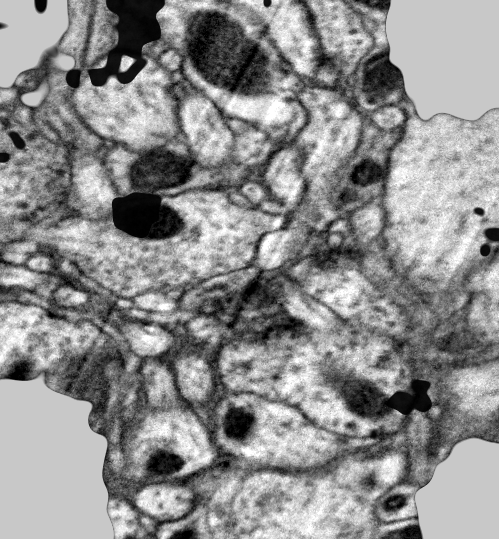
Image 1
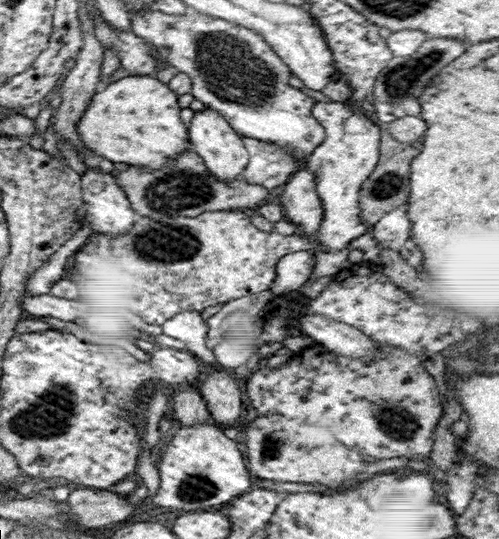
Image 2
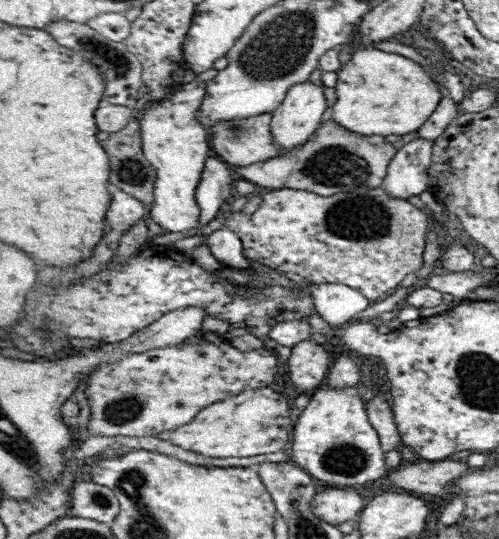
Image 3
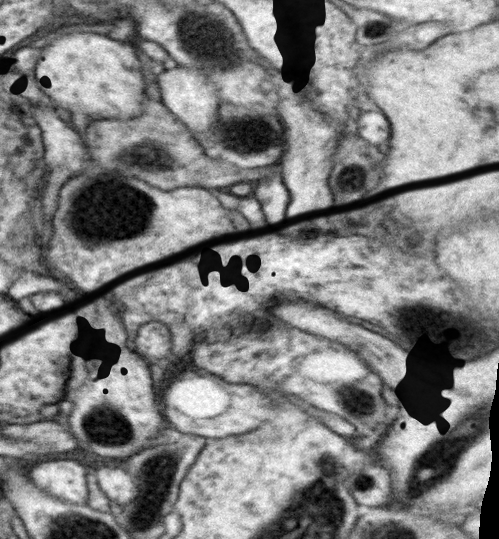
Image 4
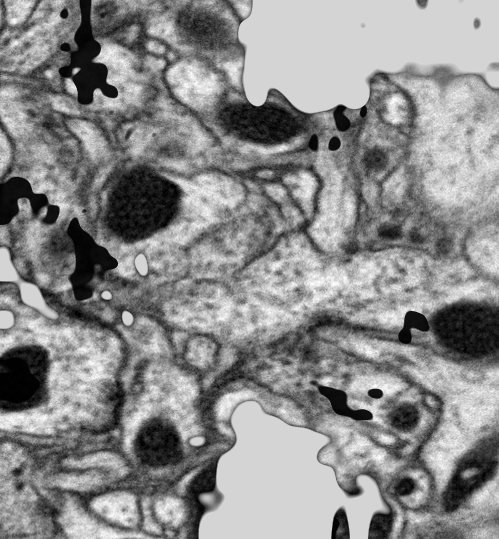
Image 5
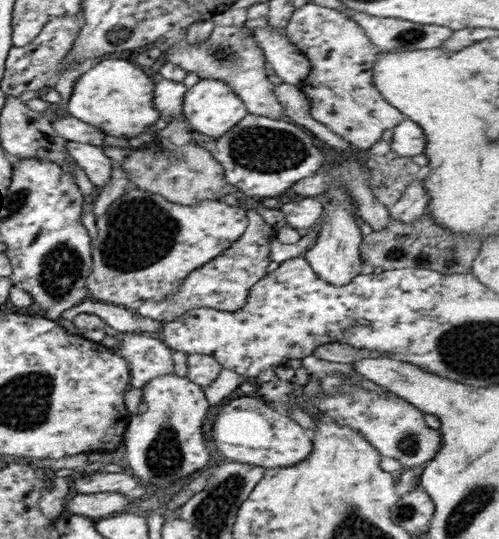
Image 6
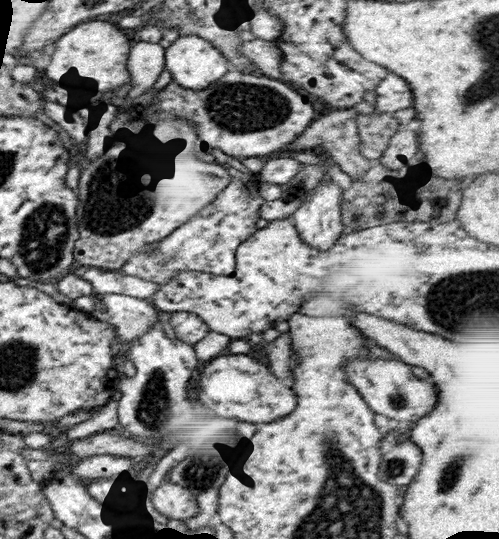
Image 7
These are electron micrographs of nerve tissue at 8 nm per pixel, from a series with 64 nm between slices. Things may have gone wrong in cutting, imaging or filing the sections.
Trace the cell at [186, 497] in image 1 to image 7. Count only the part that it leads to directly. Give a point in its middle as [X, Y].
[172, 499]

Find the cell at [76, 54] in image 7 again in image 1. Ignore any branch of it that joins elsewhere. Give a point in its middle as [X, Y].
[127, 97]

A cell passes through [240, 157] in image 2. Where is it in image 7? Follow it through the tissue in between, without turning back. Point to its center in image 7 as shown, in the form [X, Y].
[195, 64]

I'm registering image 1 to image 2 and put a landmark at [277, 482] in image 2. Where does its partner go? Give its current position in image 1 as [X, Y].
[240, 458]

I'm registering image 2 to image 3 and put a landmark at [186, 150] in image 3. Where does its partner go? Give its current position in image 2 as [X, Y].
[330, 168]

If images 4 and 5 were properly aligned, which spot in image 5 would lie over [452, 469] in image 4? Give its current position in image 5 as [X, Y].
[494, 466]

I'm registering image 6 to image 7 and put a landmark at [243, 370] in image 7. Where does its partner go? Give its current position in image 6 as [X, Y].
[254, 411]

